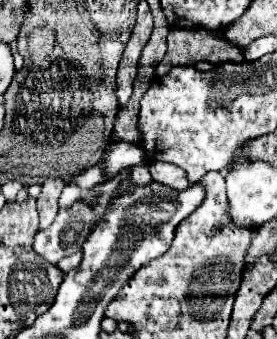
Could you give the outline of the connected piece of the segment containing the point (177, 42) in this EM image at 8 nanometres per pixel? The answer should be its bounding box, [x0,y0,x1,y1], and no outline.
[155,28,241,76]

